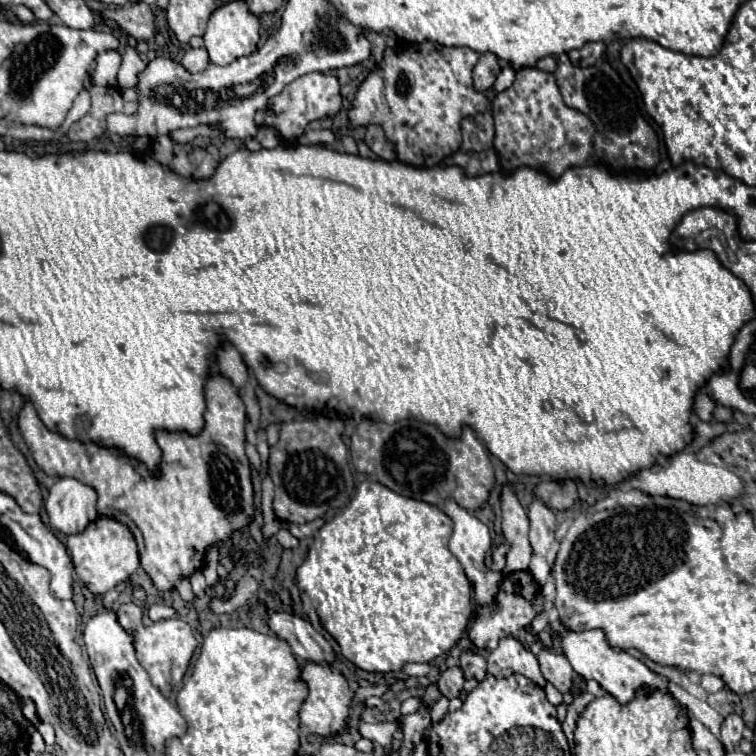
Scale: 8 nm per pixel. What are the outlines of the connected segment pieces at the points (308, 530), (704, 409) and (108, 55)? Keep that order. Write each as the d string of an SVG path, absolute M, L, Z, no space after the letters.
M320 517L320 519L316 519L316 521L312 521L302 525L286 522L282 522L281 525L284 528L288 529L290 533L296 538L303 539L305 537L312 536L315 531L318 531L319 528L324 525L324 523L326 523L326 519L324 519L324 517Z
M702 391L696 393L694 397L694 413L698 415L698 419L702 421L712 421L712 409L714 409L716 403L712 403Z
M106 51L100 53L96 59L96 73L94 73L94 85L104 85L104 87L118 87L118 67L120 67L122 55L118 51Z

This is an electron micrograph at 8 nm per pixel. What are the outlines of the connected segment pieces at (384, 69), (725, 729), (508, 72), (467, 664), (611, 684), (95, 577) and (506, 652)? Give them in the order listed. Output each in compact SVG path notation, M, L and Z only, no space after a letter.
M430 41L386 47L382 67L366 77L366 81L360 85L354 97L350 121L354 125L366 125L366 117L382 117L380 123L384 127L386 139L398 151L398 161L416 167L436 167L446 155L456 153L460 149L462 145L460 121L468 115L484 113L488 109L488 99L484 97L484 93L478 93L472 87L472 69L476 61L478 53L468 47L440 47Z
M728 715L722 723L722 735L720 741L726 747L726 751L734 751L738 749L738 743L742 739L744 733L744 721L740 715Z
M504 65L504 69L500 71L496 83L494 83L494 93L500 93L504 89L508 89L514 83L514 69L510 65Z
M462 651L460 667L462 667L466 679L476 677L480 681L486 675L486 659L480 653L474 653L474 651Z
M558 619L558 621L550 621L550 627L552 627L552 631L558 633L560 647L562 647L562 651L564 651L566 659L570 661L572 669L574 669L578 675L586 677L586 679L596 679L596 681L598 681L608 693L612 693L620 703L628 703L628 701L634 697L636 689L638 689L642 683L646 683L646 685L652 687L652 689L668 691L666 681L660 679L656 673L652 673L642 661L634 659L632 655L628 655L628 653L622 651L622 649L612 649L612 647L608 645L608 639L606 639L606 635L604 635L602 629L592 629L592 631L580 631L580 633L576 633L576 631L568 629L560 619Z
M99 516L82 533L70 535L66 547L70 551L78 577L86 583L88 591L92 591L94 595L104 595L106 591L114 589L116 583L126 581L140 567L134 535L130 533L128 527L124 527L120 521L112 517Z
M504 637L498 647L488 655L488 673L496 677L504 677L510 673L522 673L532 679L536 685L544 687L544 677L540 675L538 661L532 651L528 651L518 639Z

